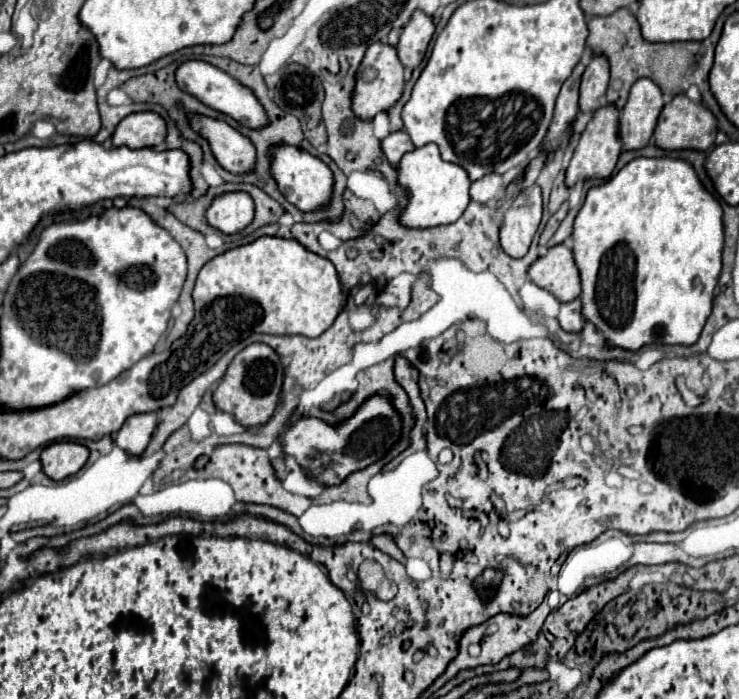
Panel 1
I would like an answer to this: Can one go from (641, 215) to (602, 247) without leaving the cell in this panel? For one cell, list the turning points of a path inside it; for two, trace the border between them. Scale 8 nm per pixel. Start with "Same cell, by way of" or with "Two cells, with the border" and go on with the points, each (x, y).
Same cell, by way of (617, 223)

